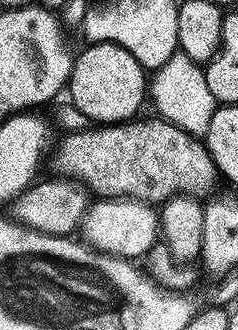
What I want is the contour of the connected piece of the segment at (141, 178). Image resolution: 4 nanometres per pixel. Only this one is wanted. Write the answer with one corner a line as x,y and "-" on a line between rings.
142,119
113,126
91,126
83,132
66,132
54,156
57,175
81,182
102,198
141,200
151,206
161,205
179,194
209,197
220,181
220,173
205,143
167,120

